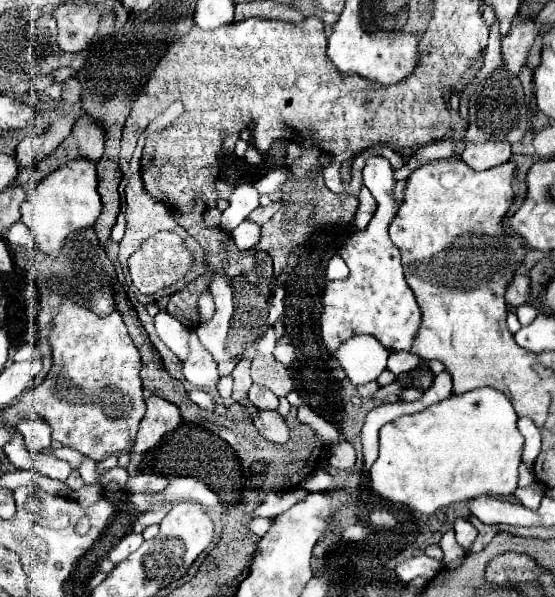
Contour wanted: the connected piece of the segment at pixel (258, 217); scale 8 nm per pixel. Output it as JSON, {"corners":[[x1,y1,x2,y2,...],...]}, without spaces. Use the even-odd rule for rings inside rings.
{"corners":[[280,201,272,203,270,207,258,207,258,209,254,209,254,211,248,215,248,219,254,221,254,223,258,223,258,225,264,225,268,219,272,219,272,215,274,215,278,209,280,209]]}

